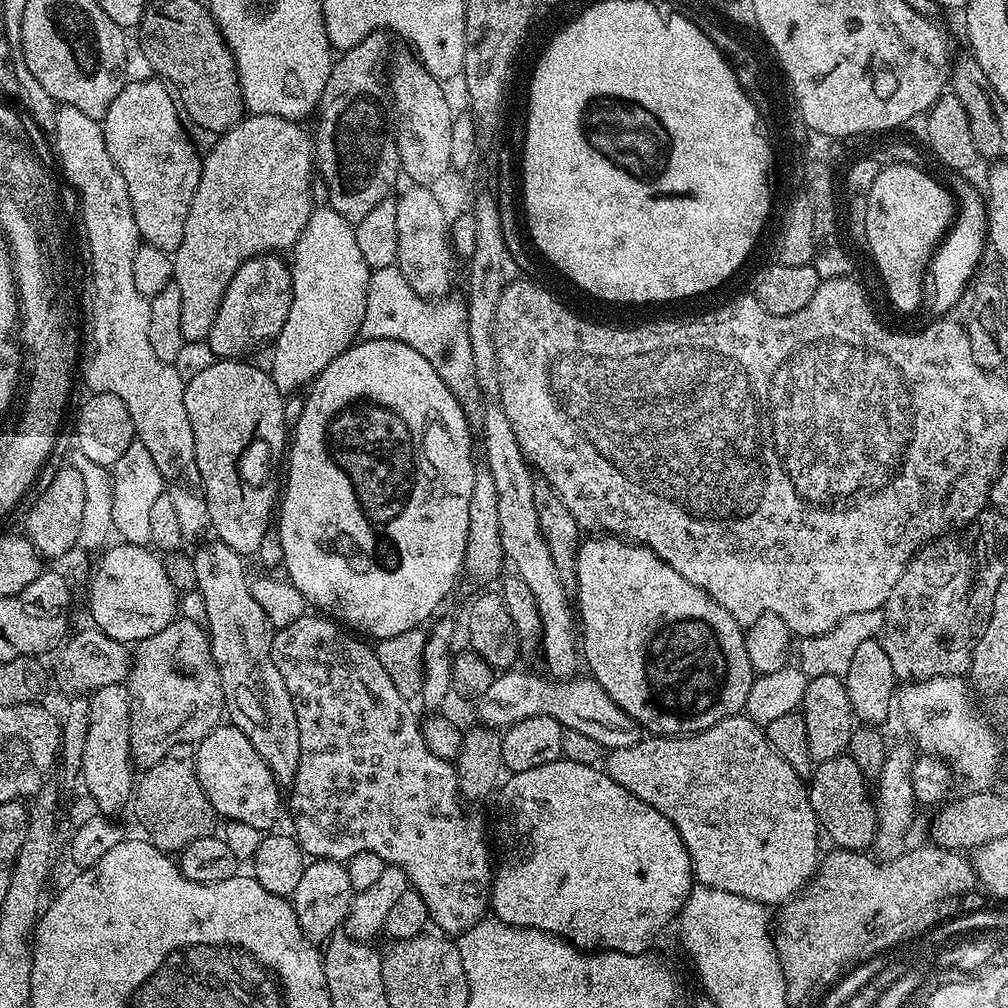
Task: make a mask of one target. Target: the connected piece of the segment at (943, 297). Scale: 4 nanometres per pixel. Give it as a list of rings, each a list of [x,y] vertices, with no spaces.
[[[948,170],[943,173],[943,183],[952,193],[956,203],[955,218],[944,239],[940,242],[936,252],[930,261],[930,279],[933,282],[932,297],[934,304],[932,310],[936,316],[944,316],[948,311],[955,309],[961,299],[963,291],[972,280],[981,258],[982,250],[986,248],[987,239],[987,203],[983,195],[963,173],[956,170]]]

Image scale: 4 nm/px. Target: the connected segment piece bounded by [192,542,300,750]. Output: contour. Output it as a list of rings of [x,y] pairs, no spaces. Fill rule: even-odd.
[[[204,542],[200,553],[192,556],[198,573],[196,587],[205,600],[206,631],[212,641],[212,657],[222,682],[224,711],[233,728],[250,738],[250,746],[258,748],[299,748],[298,718],[286,682],[278,674],[272,657],[274,629],[262,606],[254,602],[250,576],[244,573],[245,557],[230,546]]]

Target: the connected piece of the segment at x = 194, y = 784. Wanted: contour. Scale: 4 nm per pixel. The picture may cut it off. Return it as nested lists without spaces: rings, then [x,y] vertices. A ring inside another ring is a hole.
[[[191,744],[170,746],[154,766],[143,769],[134,784],[134,808],[149,844],[165,854],[178,854],[190,842],[217,831],[218,817],[196,773],[196,748]]]

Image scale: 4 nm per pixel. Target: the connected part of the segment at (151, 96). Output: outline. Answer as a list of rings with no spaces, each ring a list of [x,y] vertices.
[[[129,79],[118,98],[110,102],[110,110],[106,110],[102,127],[106,138],[106,150],[110,150],[110,158],[114,166],[118,166],[118,174],[122,174],[122,182],[126,182],[134,222],[140,231],[141,241],[153,244],[163,252],[175,254],[178,246],[182,246],[186,218],[190,214],[190,202],[198,190],[202,160],[199,155],[196,157],[191,142],[184,137],[184,128],[180,125],[182,116],[173,93],[159,79],[151,79]]]

